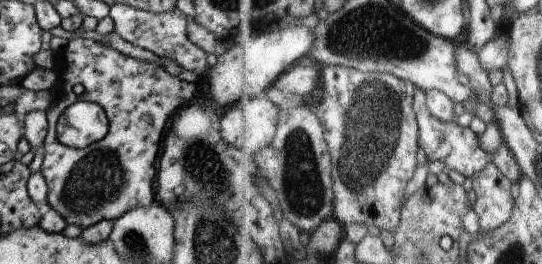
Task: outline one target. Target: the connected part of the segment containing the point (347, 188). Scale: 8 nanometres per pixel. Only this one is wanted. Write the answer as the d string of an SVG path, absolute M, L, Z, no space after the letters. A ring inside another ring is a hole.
M345 65L325 66L322 75L324 99L314 105L314 111L325 123L336 163L335 218L346 227L375 225L395 235L403 222L405 195L420 165L418 153L423 144L415 108L420 87L388 72L363 72Z

